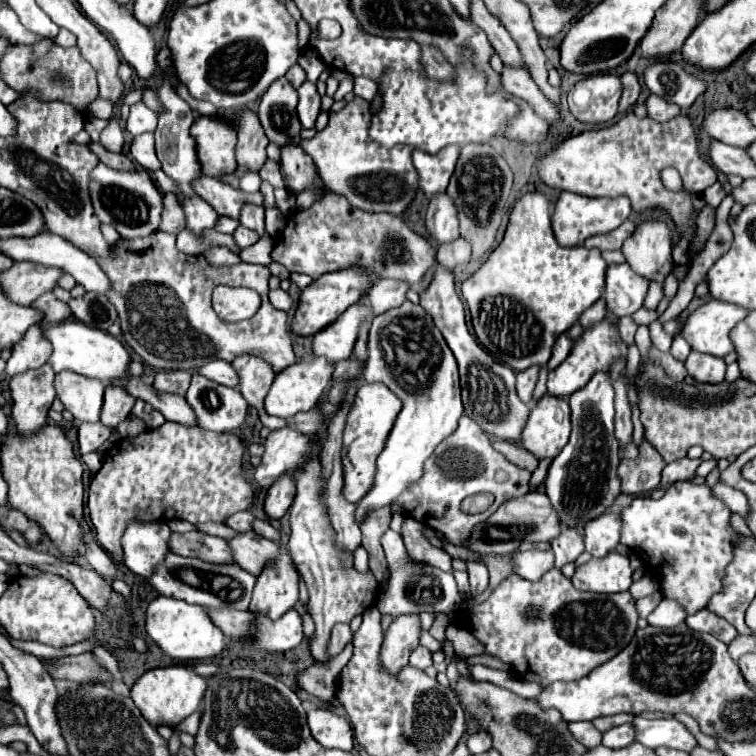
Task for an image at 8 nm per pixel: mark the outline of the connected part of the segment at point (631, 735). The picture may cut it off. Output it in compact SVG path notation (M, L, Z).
M633 723L619 725L619 727L613 727L607 733L603 733L603 745L609 747L609 749L627 747L633 741L635 741L635 727L633 727Z

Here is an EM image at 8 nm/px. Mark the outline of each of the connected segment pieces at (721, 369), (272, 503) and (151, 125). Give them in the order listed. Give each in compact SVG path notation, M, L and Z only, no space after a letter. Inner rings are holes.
M691 353L685 361L689 375L699 383L723 383L725 379L725 363L719 357L709 357L705 353Z
M289 475L277 479L275 485L271 485L267 491L267 499L265 499L267 517L269 519L281 519L289 511L293 497L295 497L293 479Z
M135 103L131 105L131 113L127 119L127 131L131 135L141 135L141 133L153 133L157 127L157 115L145 105L145 103Z

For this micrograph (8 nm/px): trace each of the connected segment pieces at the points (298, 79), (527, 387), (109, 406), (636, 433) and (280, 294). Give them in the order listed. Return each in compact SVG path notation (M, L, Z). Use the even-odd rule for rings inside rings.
M293 65L293 67L285 73L285 77L287 77L287 79L289 79L289 83L297 89L297 87L305 81L305 71L303 71L299 65Z
M533 365L533 367L517 373L517 393L519 393L521 401L525 401L527 405L531 405L531 395L533 395L533 389L535 389L541 369L543 369L541 365Z
M107 385L101 409L101 423L107 427L117 427L123 419L127 419L133 405L135 397L131 393L127 393L119 385Z
M638 404L632 407L632 422L634 425L634 431L633 431L633 441L635 441L635 444L639 446L642 443L643 440L643 426L640 421L640 410L638 408Z
M271 289L269 291L269 299L271 299L271 305L277 307L277 309L281 309L281 311L289 311L291 305L293 305L289 293L285 293L283 289Z

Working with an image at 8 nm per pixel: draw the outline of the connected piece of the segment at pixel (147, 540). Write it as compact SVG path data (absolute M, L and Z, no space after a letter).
M135 521L123 535L125 565L141 577L151 577L157 565L161 565L171 553L169 537L171 529L167 527L167 523L163 523L161 527L161 523L139 525Z

